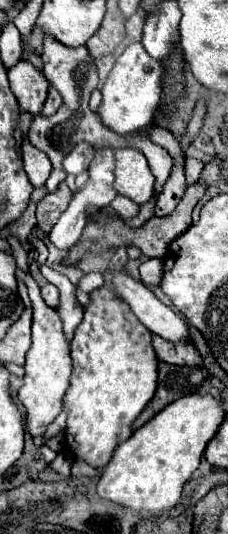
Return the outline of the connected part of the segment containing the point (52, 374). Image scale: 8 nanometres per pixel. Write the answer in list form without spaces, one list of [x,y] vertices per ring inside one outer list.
[[[29,291],[29,299],[33,303],[33,345],[27,351],[25,363],[25,377],[23,387],[19,389],[19,401],[27,411],[27,427],[31,435],[43,435],[45,427],[61,413],[61,399],[69,389],[71,373],[73,373],[73,359],[69,355],[69,339],[63,333],[61,319],[55,309],[45,305],[39,291]]]

